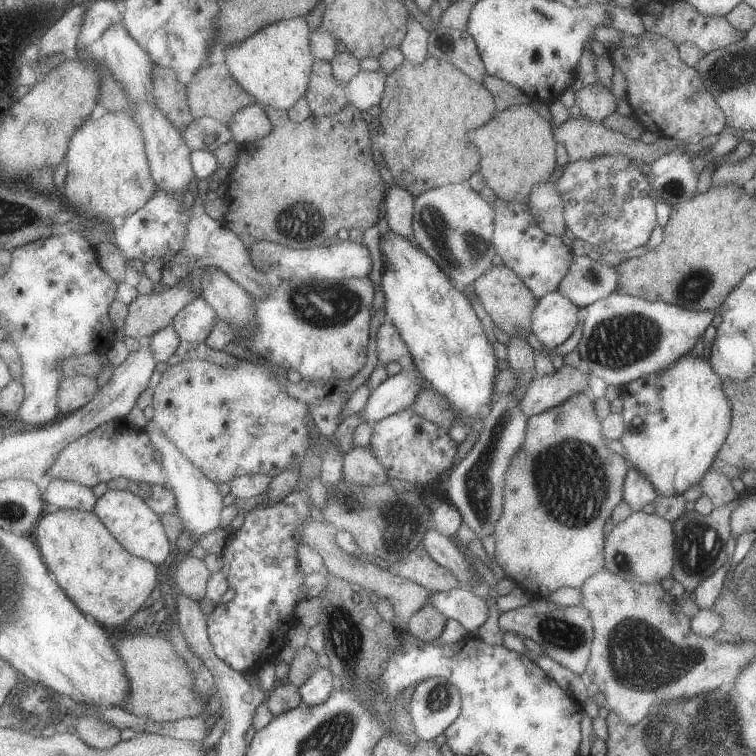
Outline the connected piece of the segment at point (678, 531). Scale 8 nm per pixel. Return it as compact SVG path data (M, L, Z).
M741 497L731 500L723 507L714 508L707 515L698 514L696 511L685 511L672 524L673 528L673 563L670 577L683 589L685 594L691 594L701 581L709 578L717 569L727 561L727 540L730 533L730 513L739 505Z

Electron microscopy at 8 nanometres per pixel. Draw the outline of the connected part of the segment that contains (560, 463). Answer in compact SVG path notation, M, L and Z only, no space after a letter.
M588 393L573 394L563 403L530 417L527 419L526 428L523 443L516 451L516 454L513 454L513 457L509 460L508 468L505 470L501 515L494 526L491 539L495 549L493 561L497 564L500 571L503 572L504 577L511 578L516 585L516 589L522 594L541 598L552 594L555 590L562 587L579 589L591 574L604 567L603 552L601 550L603 524L605 524L607 516L611 514L611 510L623 499L622 487L629 465L625 459L605 446L601 431L601 421L595 415L594 402Z

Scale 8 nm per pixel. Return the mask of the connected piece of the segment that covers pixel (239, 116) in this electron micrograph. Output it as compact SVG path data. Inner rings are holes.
M261 103L253 104L237 112L233 116L233 122L228 126L235 136L235 141L241 146L258 142L273 131L271 120Z

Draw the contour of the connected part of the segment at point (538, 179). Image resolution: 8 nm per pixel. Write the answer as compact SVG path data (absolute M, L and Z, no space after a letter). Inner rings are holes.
M514 105L496 111L485 126L467 132L481 154L478 172L486 187L503 201L528 205L533 184L546 182L555 170L553 130L551 121L541 118L529 105Z

